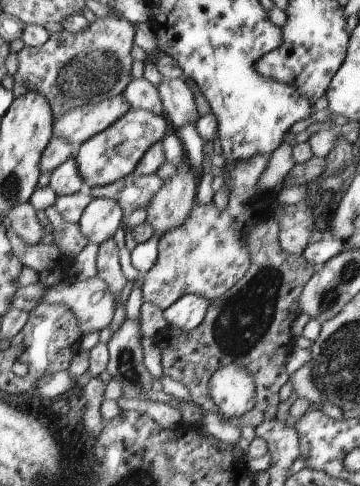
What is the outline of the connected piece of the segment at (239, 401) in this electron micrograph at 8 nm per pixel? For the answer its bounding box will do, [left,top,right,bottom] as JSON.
[208,363,254,419]

